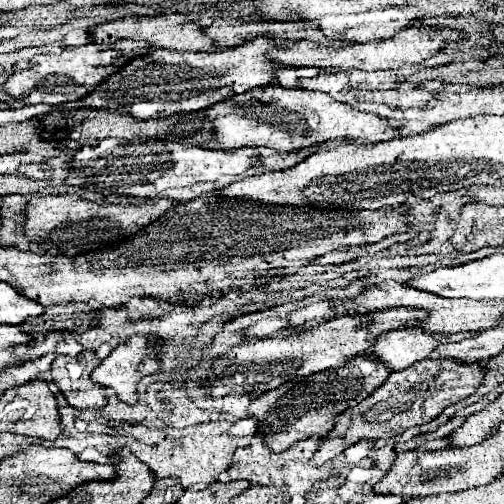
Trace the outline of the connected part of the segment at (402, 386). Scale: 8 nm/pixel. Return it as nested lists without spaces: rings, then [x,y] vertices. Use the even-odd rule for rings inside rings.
[[[455,358],[447,360],[425,360],[417,362],[417,366],[409,366],[409,370],[393,372],[385,386],[377,388],[369,398],[359,402],[355,408],[337,416],[337,426],[327,434],[321,448],[311,458],[311,464],[321,466],[327,460],[341,454],[345,448],[361,442],[361,440],[377,440],[377,438],[393,438],[403,434],[407,428],[427,424],[435,420],[447,406],[453,406],[465,398],[469,398],[485,380],[485,366],[479,362],[461,362]]]

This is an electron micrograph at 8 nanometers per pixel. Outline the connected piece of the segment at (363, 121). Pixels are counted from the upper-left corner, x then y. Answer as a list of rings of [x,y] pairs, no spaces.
[[[269,86],[269,90],[249,90],[245,94],[239,94],[237,98],[211,106],[201,114],[205,114],[213,122],[215,126],[213,140],[217,142],[219,148],[225,150],[235,150],[245,146],[249,148],[267,146],[279,152],[293,152],[335,138],[347,138],[359,144],[375,144],[397,138],[397,128],[389,126],[385,118],[377,114],[359,112],[349,104],[333,100],[329,94],[301,90],[301,88],[289,90],[281,86]]]

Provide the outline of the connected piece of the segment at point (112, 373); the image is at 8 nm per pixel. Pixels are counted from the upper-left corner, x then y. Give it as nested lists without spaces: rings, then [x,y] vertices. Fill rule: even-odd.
[[[133,334],[127,342],[119,344],[91,374],[93,382],[107,386],[107,388],[115,388],[115,394],[125,402],[125,404],[137,404],[139,400],[139,392],[137,392],[137,384],[149,376],[149,374],[159,374],[159,362],[157,362],[157,344],[159,338],[155,334]]]

